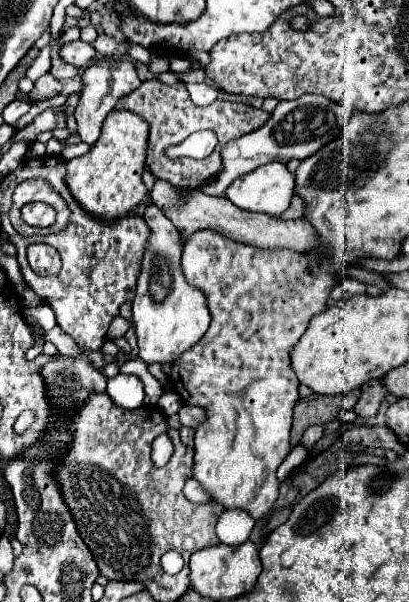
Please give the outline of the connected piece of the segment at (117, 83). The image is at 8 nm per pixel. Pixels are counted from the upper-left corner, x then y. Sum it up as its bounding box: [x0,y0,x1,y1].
[75,58,141,142]

